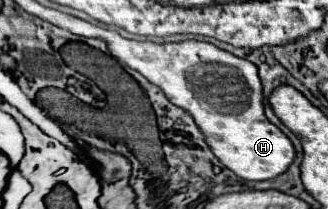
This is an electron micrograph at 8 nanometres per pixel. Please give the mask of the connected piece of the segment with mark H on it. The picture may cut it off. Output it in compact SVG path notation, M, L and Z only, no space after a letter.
M43 18L81 38L101 38L107 42L111 56L129 68L141 72L151 84L159 86L167 98L191 112L193 120L205 134L207 144L223 166L243 180L271 180L283 174L295 158L293 142L273 126L263 108L263 86L253 62L237 58L209 42L185 40L175 44L157 44L151 40L127 40L113 30L93 26L81 18Z

